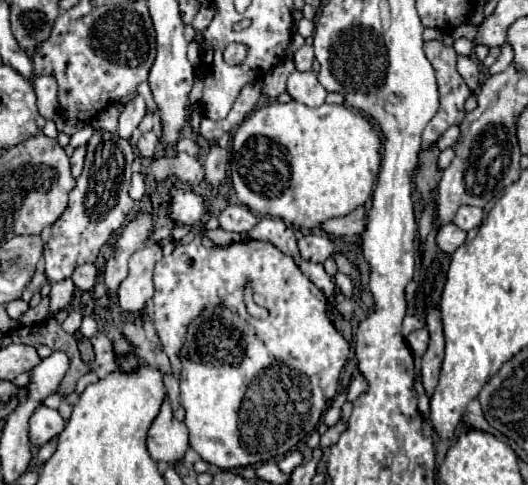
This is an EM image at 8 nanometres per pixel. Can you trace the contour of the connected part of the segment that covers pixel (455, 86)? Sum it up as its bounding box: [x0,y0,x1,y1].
[422,41,468,149]

